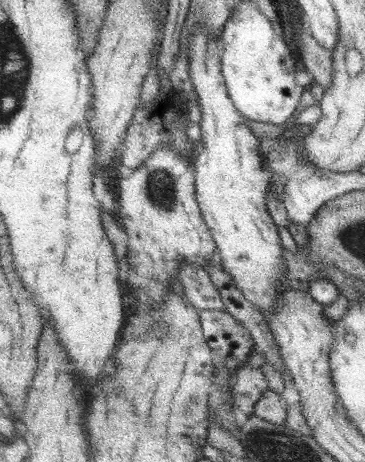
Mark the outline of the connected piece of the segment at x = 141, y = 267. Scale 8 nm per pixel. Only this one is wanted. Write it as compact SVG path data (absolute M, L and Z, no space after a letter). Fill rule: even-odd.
M160 147L134 170L124 171L120 175L119 209L117 210L118 220L128 235L128 252L126 262L129 273L120 272L119 278L126 285L126 292L135 296L140 302L140 307L157 307L165 297L165 294L172 289L168 285L170 278L177 278L179 268L182 265L194 264L204 267L208 258L216 250L216 243L211 230L203 219L198 201L195 197L195 176L194 167L190 159L177 153L172 147Z

